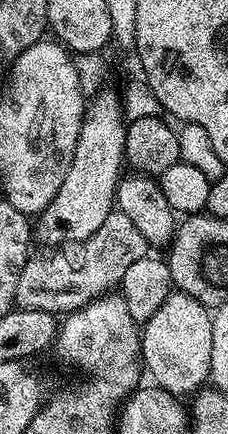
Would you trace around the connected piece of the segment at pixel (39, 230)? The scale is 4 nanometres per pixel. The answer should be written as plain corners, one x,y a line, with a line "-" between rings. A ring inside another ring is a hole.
101,89
87,100
84,120
78,133
78,145
74,145
74,157
70,161
70,169
66,169
62,189
54,193
54,201
46,205
34,223
35,238
39,242
41,239
45,248
55,249
65,243
81,243
114,210
116,187
122,178
120,166
126,163
124,146
127,132
121,96
116,91

